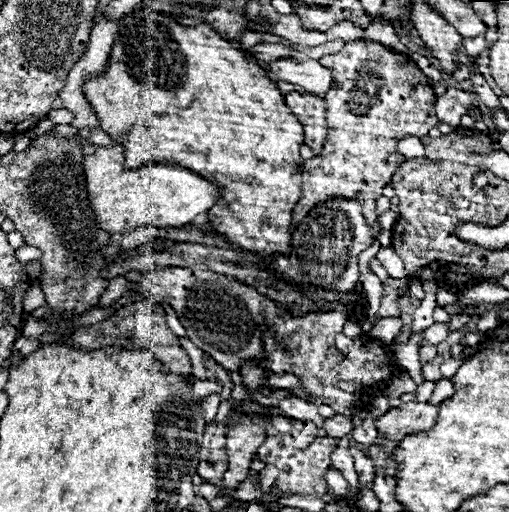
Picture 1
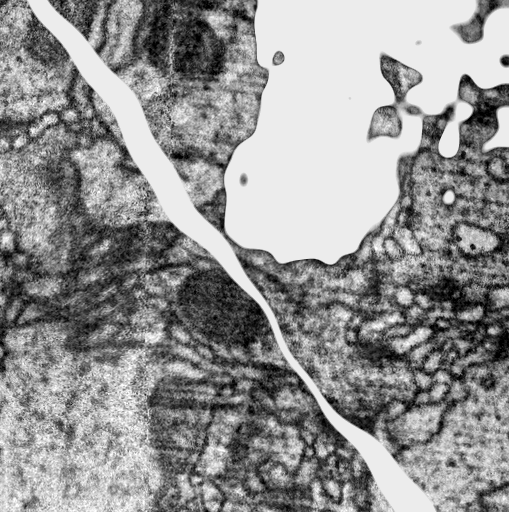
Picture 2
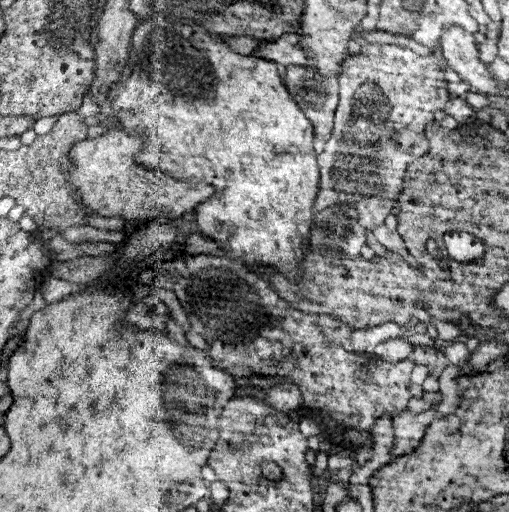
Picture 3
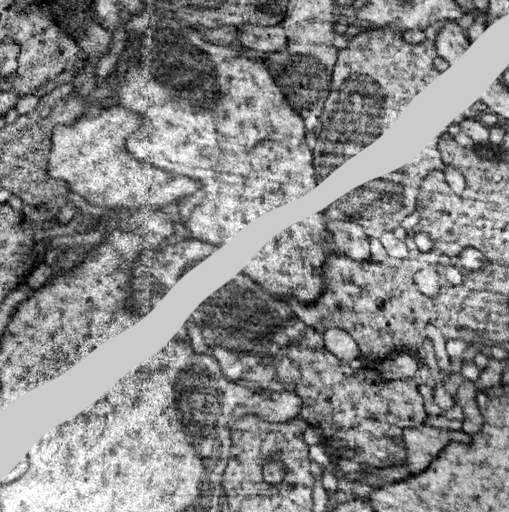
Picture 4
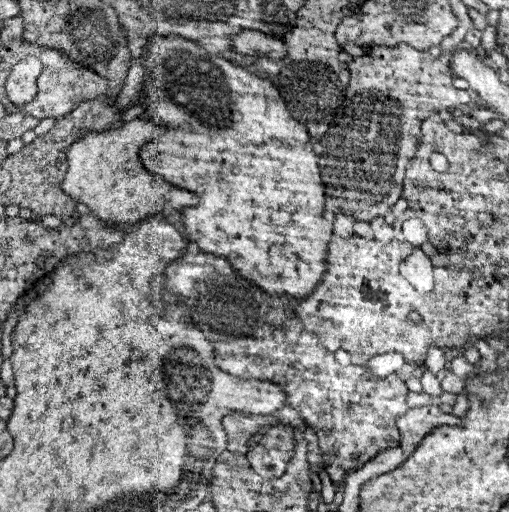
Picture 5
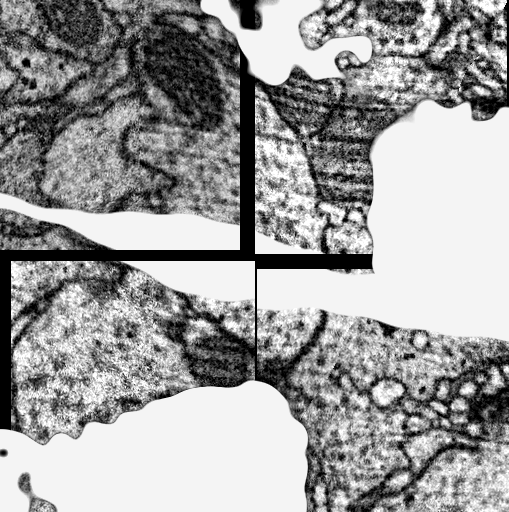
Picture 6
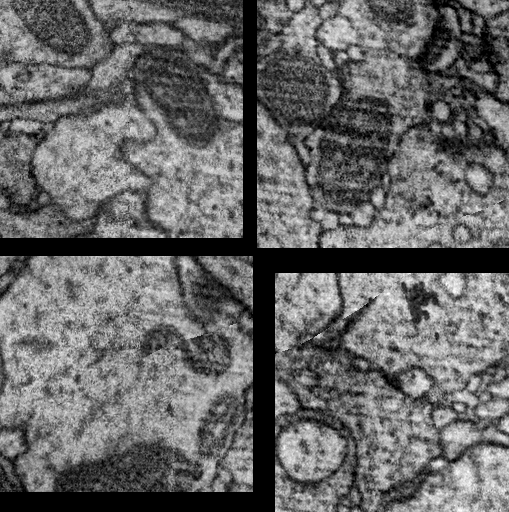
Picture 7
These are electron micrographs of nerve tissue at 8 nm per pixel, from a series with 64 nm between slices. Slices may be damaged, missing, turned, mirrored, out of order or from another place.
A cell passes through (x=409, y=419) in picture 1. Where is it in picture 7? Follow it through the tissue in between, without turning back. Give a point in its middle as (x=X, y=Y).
(x=455, y=438)

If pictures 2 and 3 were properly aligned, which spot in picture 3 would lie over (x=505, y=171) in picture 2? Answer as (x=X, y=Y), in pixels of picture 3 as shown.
(x=496, y=177)

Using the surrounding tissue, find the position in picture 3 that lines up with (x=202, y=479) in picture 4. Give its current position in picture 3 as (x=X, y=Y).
(x=189, y=462)

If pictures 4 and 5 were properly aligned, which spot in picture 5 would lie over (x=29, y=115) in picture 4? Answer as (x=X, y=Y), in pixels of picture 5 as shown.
(x=46, y=136)

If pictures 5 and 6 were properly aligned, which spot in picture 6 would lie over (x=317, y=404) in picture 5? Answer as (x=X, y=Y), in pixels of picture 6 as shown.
(x=322, y=433)

